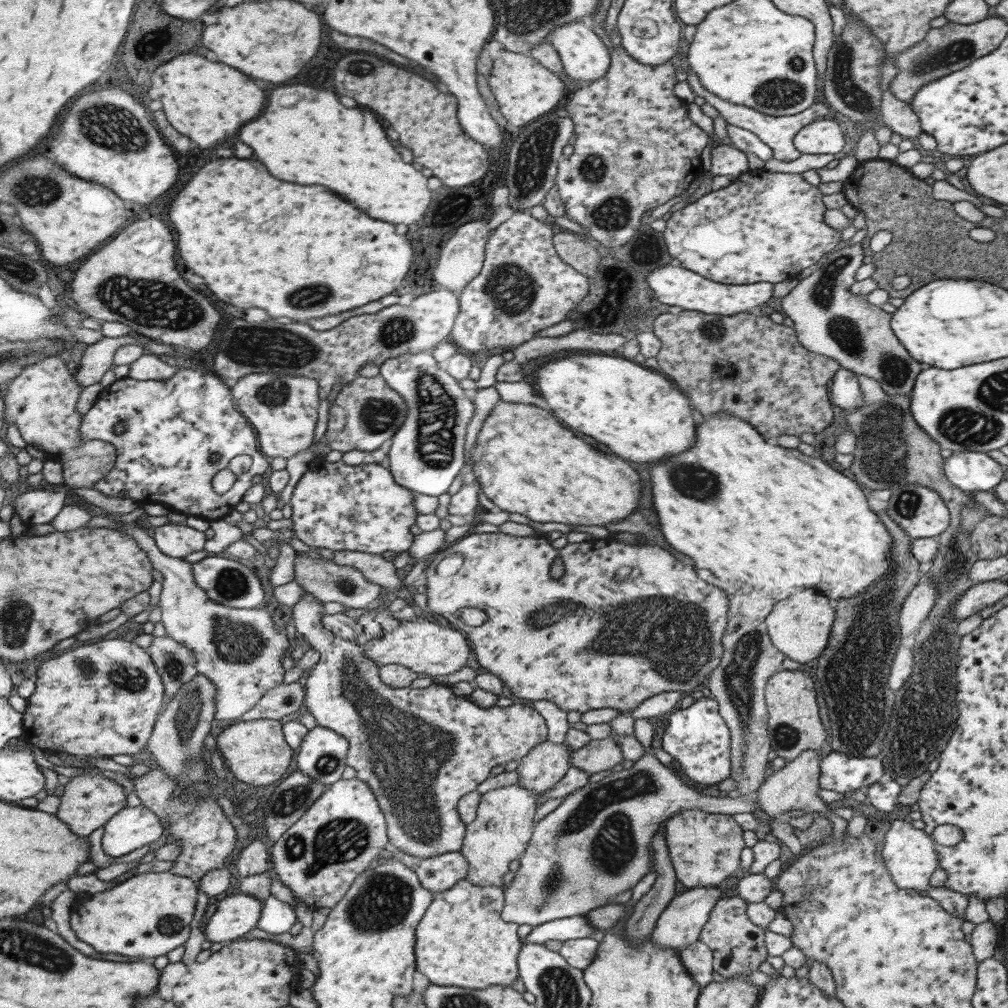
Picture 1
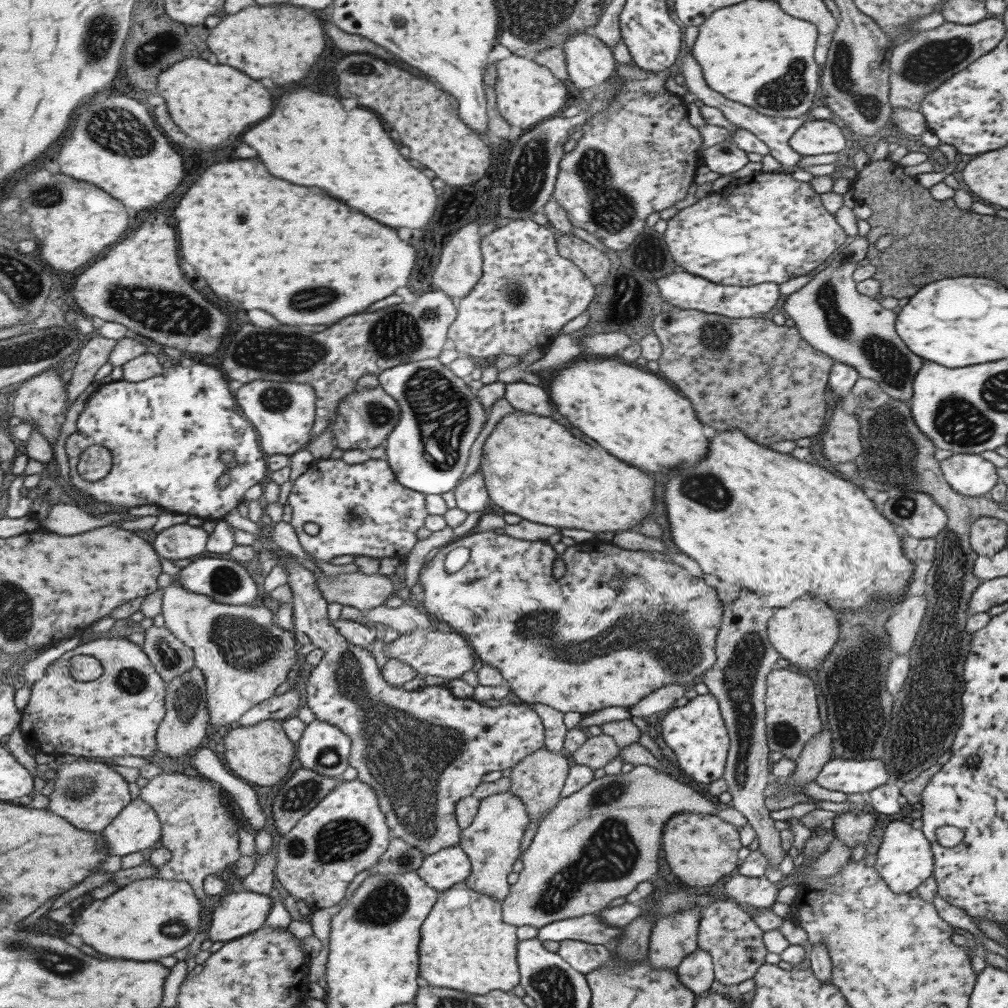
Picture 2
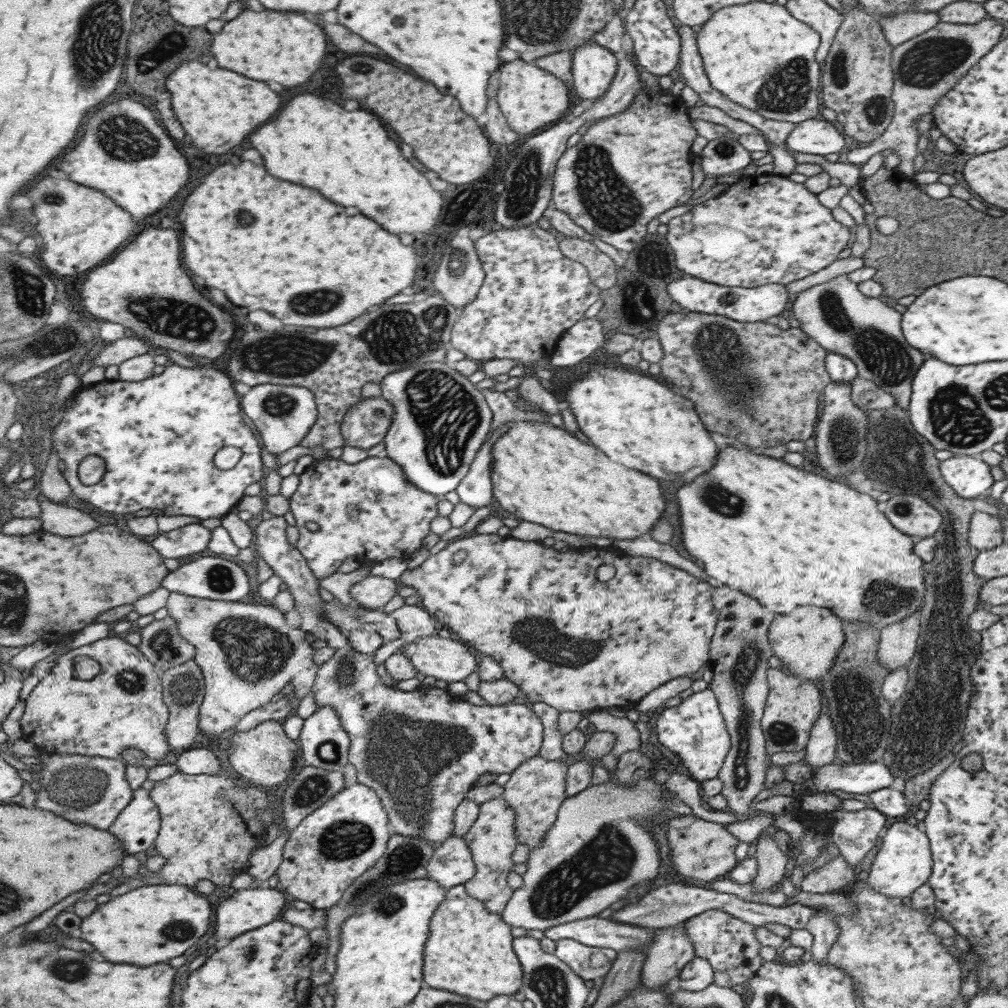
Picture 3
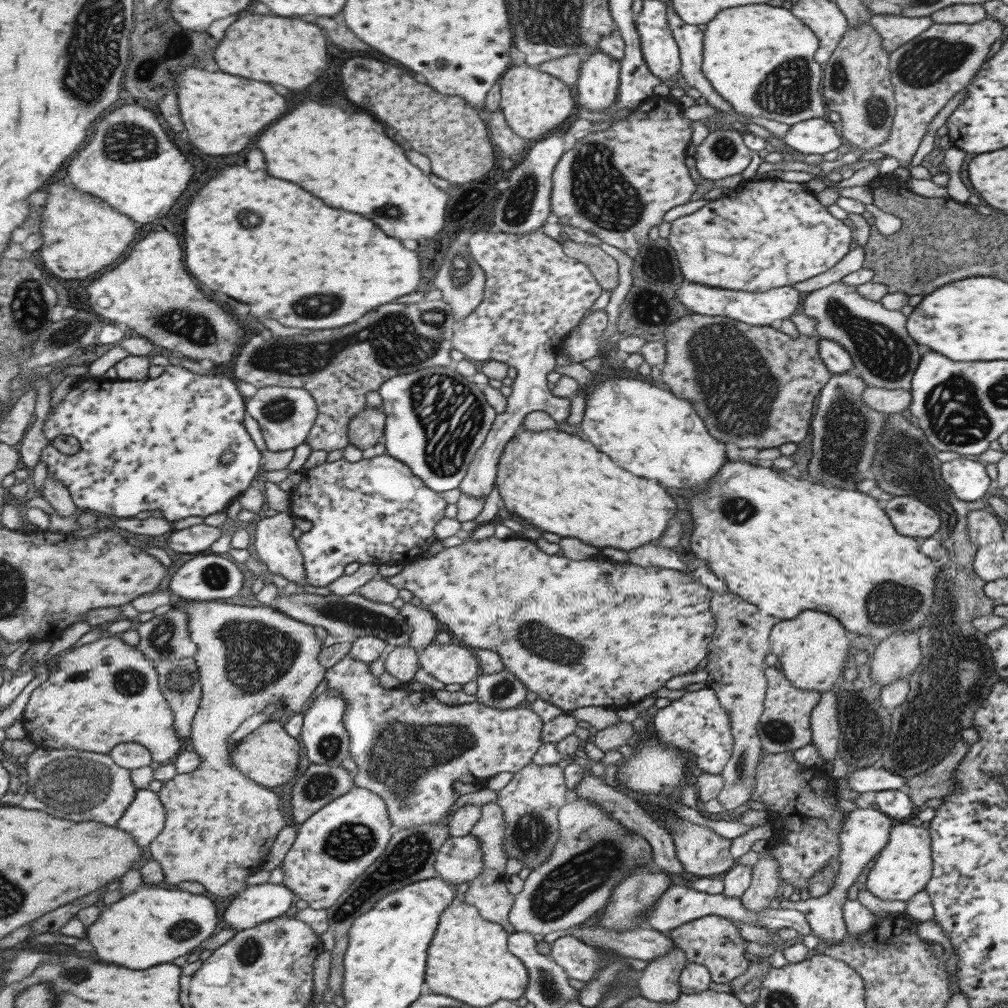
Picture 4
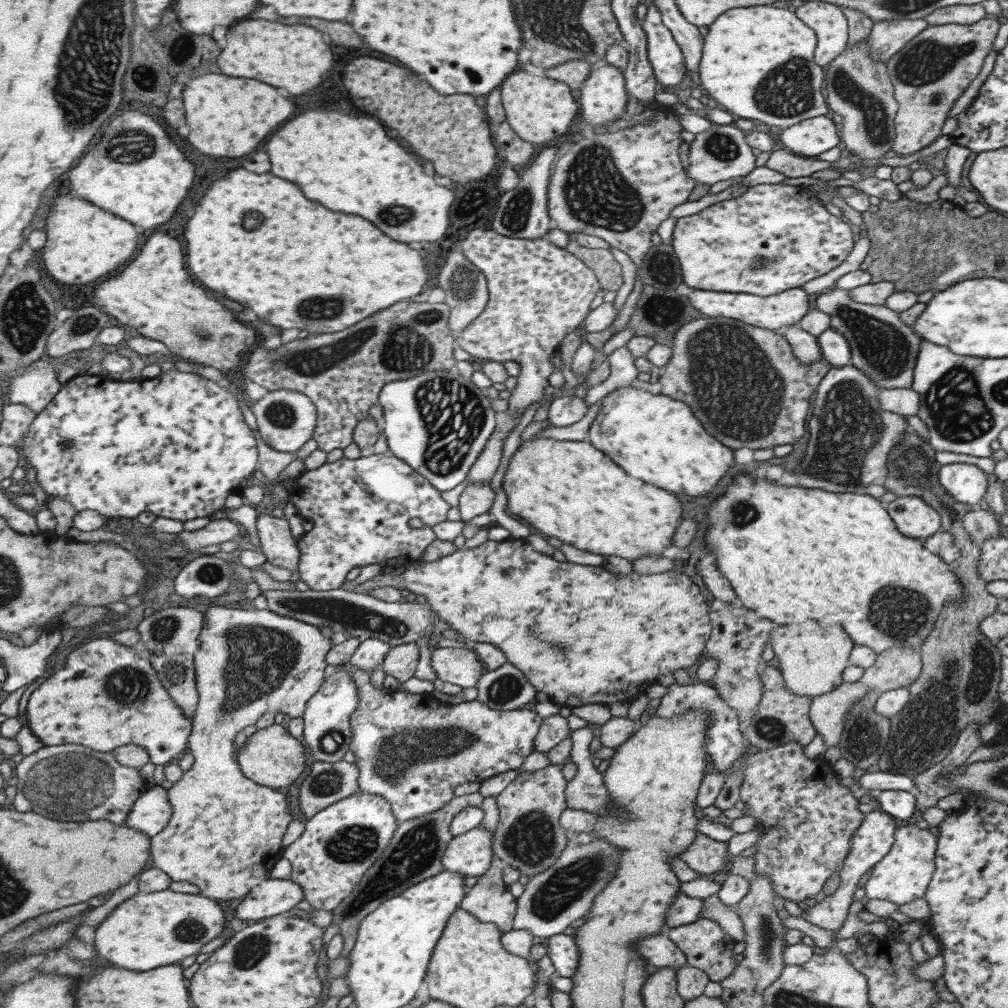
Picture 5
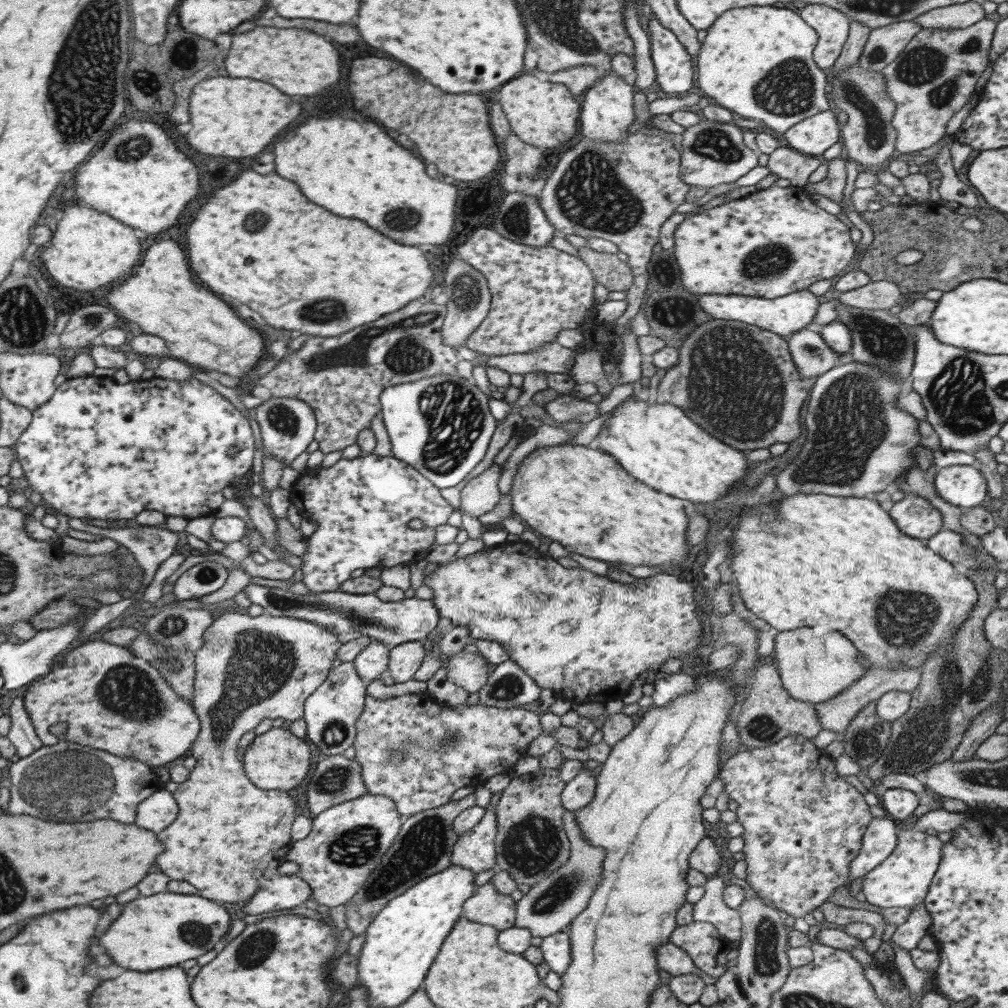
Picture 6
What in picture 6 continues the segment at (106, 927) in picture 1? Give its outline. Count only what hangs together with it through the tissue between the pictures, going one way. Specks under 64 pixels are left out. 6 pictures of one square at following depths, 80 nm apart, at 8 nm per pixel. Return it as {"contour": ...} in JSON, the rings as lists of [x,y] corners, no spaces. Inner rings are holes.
{"contour":[[[167,891],[129,902],[121,918],[109,928],[107,936],[101,936],[101,944],[109,948],[109,952],[113,954],[113,960],[119,966],[125,966],[129,970],[139,970],[139,972],[151,972],[177,966],[181,962],[203,956],[207,950],[216,948],[219,938],[227,930],[229,930],[229,914],[221,906],[213,904],[211,899],[203,898],[201,894],[177,894]]]}

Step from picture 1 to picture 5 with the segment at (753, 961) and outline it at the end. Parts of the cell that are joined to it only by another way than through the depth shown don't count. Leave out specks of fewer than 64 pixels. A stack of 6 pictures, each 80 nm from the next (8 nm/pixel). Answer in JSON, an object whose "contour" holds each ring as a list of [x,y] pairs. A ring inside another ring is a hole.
{"contour":[[[699,917],[689,924],[665,931],[667,938],[685,955],[686,964],[702,970],[711,982],[723,980],[737,963],[733,961],[733,946],[736,941],[730,939],[722,928],[708,918]]]}

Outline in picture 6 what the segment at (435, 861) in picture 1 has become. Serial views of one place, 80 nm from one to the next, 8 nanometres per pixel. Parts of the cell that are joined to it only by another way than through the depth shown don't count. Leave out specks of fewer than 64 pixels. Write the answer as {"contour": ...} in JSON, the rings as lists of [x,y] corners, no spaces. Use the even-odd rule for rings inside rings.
{"contour":[[[484,808],[481,820],[458,835],[451,856],[449,866],[467,867],[474,873],[495,867],[494,836],[496,833],[496,810]]]}

